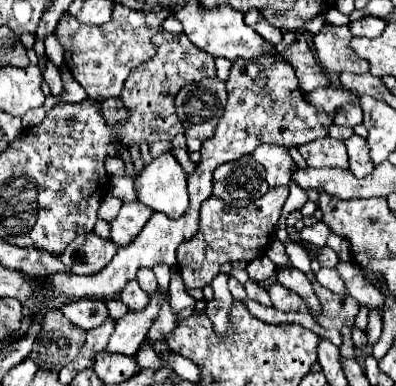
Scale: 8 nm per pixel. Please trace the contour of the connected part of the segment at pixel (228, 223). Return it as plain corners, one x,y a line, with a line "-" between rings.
276,186
268,188
268,192
262,198
256,198
246,208
234,208
226,206
220,198
214,198
214,194
202,202
200,210
200,230
190,242
184,242
178,246
176,264
180,268
184,286
188,288
204,288
212,282
212,278
220,272
220,266
224,262
252,262
258,256
266,254
270,240
274,238
276,224
280,220
282,206
288,198
288,186

